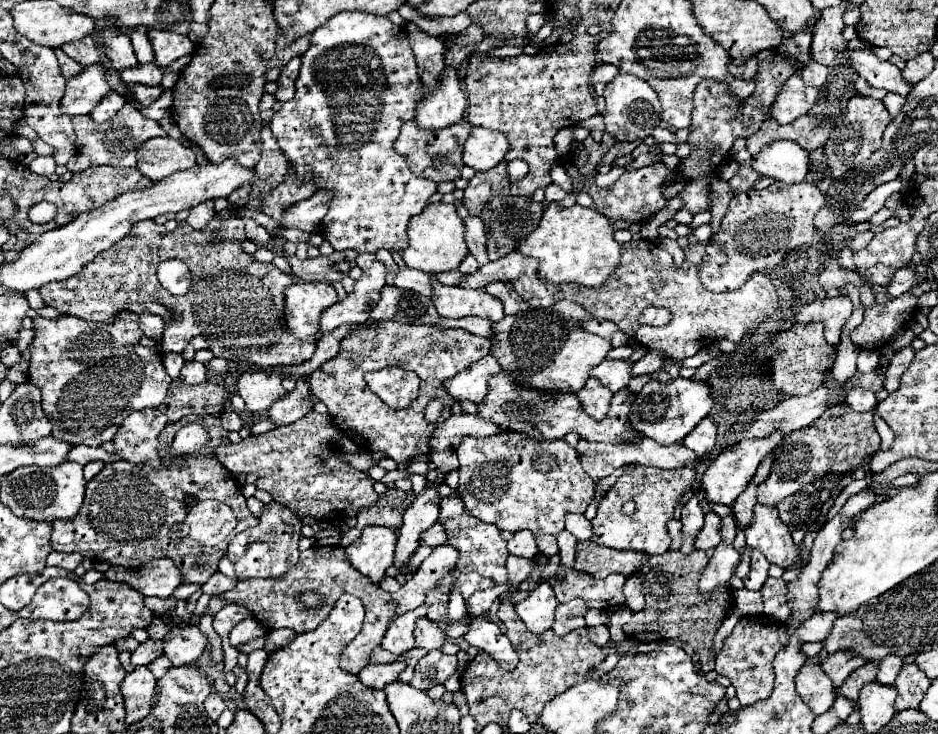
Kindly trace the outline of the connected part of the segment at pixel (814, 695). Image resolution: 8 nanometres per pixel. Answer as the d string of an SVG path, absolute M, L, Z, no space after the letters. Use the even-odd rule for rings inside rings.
M809 657L805 661L805 665L795 677L795 685L797 685L797 693L815 715L825 713L835 701L833 683L829 683L829 677L821 671L817 657Z

